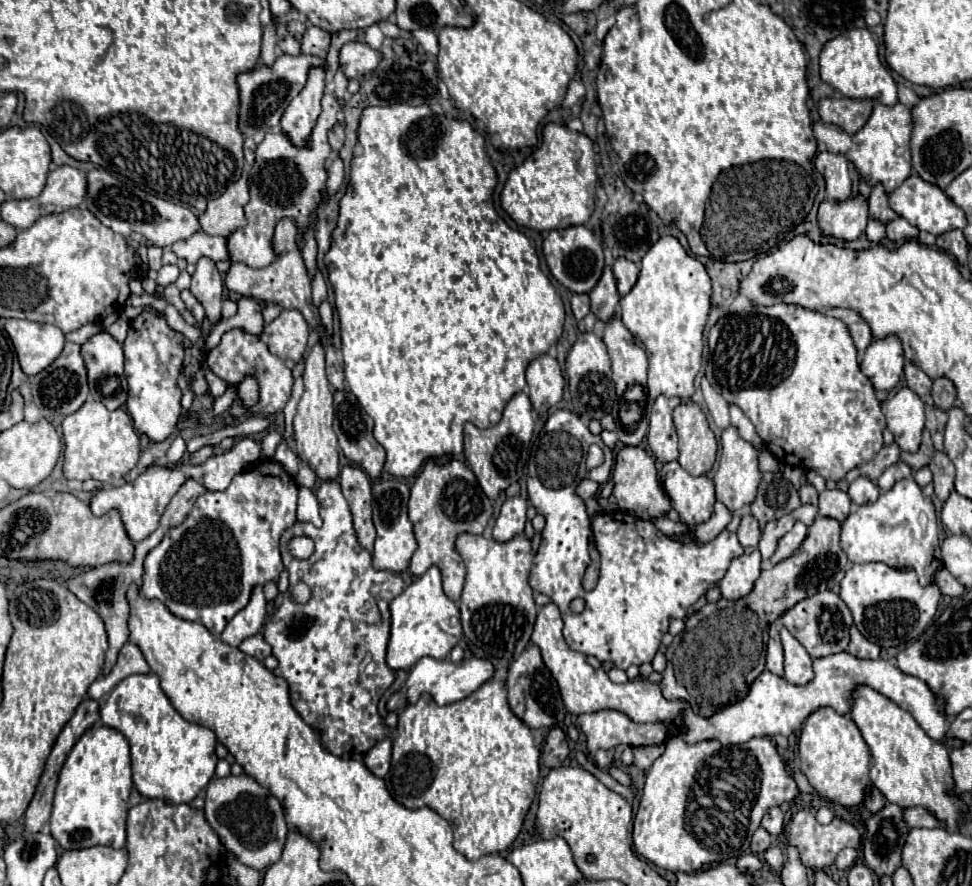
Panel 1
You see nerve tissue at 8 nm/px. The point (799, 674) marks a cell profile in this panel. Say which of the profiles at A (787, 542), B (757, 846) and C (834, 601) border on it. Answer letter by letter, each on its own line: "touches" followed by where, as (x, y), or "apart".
A: apart
B: apart
C: touches (797, 640)

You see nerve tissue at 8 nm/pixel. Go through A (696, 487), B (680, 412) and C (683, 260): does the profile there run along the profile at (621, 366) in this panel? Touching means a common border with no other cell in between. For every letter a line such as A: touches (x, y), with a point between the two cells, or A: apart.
A: apart
B: apart
C: touches (637, 344)

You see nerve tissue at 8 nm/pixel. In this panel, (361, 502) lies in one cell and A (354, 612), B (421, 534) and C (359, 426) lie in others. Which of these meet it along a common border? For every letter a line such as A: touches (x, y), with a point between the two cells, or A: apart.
A: touches (352, 518)
B: apart
C: touches (361, 468)

